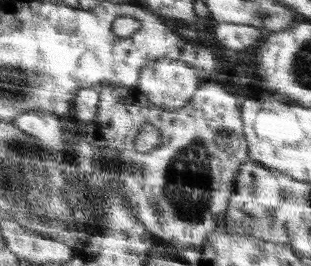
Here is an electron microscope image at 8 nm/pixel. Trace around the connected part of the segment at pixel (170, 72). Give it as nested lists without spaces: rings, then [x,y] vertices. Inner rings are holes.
[[[164,56],[146,64],[139,85],[154,104],[178,111],[190,104],[201,89],[202,76],[196,66]]]

